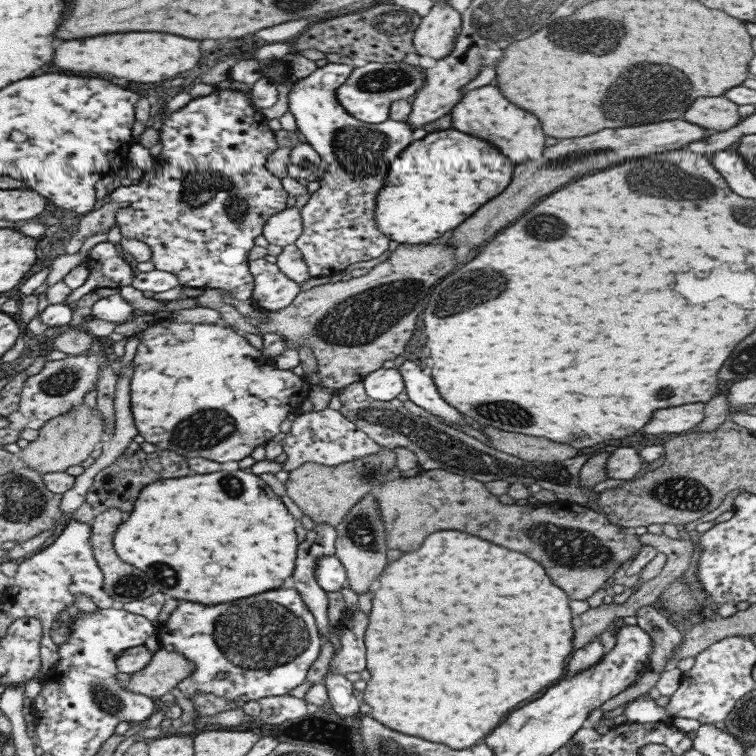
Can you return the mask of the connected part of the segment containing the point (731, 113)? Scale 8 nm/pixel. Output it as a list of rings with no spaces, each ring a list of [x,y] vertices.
[[[723,95],[713,96],[713,98],[697,98],[683,112],[683,120],[707,130],[716,130],[716,132],[735,126],[740,119],[737,104],[733,104]]]

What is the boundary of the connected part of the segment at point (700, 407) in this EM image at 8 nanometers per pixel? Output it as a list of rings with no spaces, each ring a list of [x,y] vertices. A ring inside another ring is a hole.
[[[704,403],[685,404],[675,408],[663,408],[653,412],[647,426],[643,426],[645,434],[655,434],[660,438],[687,433],[695,428],[704,417]]]

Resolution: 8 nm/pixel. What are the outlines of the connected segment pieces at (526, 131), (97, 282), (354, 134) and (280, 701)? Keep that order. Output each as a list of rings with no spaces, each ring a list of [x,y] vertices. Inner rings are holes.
[[[481,86],[481,88],[466,91],[449,113],[451,115],[450,126],[453,129],[469,134],[469,136],[479,136],[481,140],[487,140],[501,154],[505,154],[513,164],[539,158],[545,148],[543,144],[545,136],[539,128],[539,120],[531,116],[529,112],[509,104],[505,98],[501,98],[501,94],[497,94],[497,88],[493,86]]]
[[[104,241],[90,248],[86,255],[89,274],[79,288],[71,290],[65,299],[65,305],[77,301],[95,288],[121,288],[131,284],[133,268],[117,253],[115,247],[116,245]]]
[[[328,62],[294,81],[287,94],[296,132],[311,145],[326,168],[320,188],[310,194],[300,209],[302,231],[294,242],[311,278],[341,272],[349,264],[377,258],[387,249],[389,238],[375,226],[377,191],[385,182],[389,160],[412,142],[413,128],[403,121],[388,119],[369,125],[345,112],[335,97],[335,89],[352,70],[347,64]]]
[[[287,694],[259,698],[255,701],[259,703],[260,708],[258,720],[272,726],[307,714],[305,701]]]

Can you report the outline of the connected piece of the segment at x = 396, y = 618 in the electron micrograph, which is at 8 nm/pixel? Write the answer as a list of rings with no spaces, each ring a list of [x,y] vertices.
[[[439,530],[428,536],[429,538],[425,538],[415,552],[403,554],[401,558],[389,562],[377,580],[379,586],[371,598],[369,624],[363,636],[365,660],[367,660],[365,668],[371,674],[367,680],[367,688],[363,692],[363,702],[371,706],[370,715],[391,730],[444,744],[453,750],[463,750],[481,742],[481,738],[487,736],[491,728],[495,728],[501,722],[503,716],[507,716],[513,708],[517,708],[519,702],[529,700],[531,696],[535,696],[543,688],[553,686],[559,680],[565,666],[565,658],[571,654],[571,640],[573,640],[571,614],[565,592],[553,586],[551,580],[545,576],[543,568],[537,562],[529,560],[527,556],[509,552],[505,548],[493,546],[485,540],[479,540],[475,536],[457,530]]]

